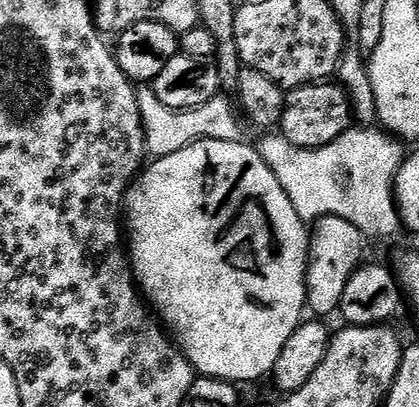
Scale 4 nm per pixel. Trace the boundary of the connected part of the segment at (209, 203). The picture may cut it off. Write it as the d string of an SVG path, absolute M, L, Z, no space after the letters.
M200 139L188 147L178 149L178 153L153 158L132 180L132 186L124 194L122 219L126 224L126 254L130 260L137 288L150 304L151 310L158 316L159 322L170 332L175 346L179 347L180 352L188 358L193 372L210 379L224 379L228 383L237 385L252 383L263 375L264 378L271 376L274 361L278 361L278 353L282 353L282 345L290 341L290 333L294 333L294 329L300 326L305 318L308 301L310 227L302 217L298 217L298 209L294 209L286 189L282 189L278 177L274 177L270 165L266 165L259 150L255 146L247 147L244 141Z

